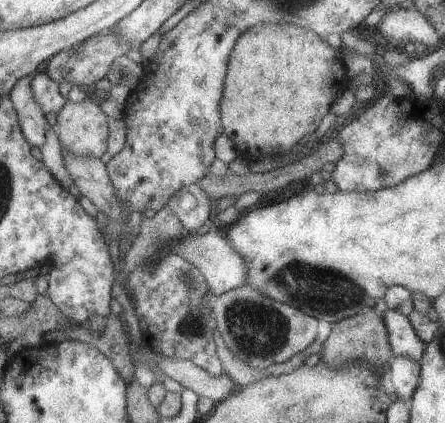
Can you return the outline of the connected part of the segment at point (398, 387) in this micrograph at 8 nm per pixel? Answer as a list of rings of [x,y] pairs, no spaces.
[[[393,356],[389,367],[388,386],[399,401],[411,404],[413,393],[421,382],[421,364],[407,356]]]

